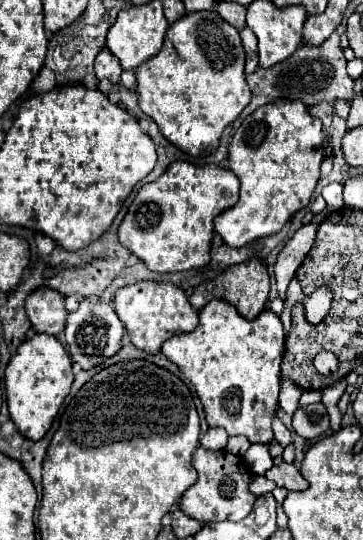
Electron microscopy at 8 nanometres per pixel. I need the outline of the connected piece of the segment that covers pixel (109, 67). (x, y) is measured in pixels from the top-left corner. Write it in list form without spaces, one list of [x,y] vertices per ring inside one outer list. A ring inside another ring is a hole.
[[[102,48],[100,54],[96,56],[94,74],[96,74],[98,80],[110,80],[112,84],[120,84],[122,68],[120,68],[118,60],[112,56],[112,52],[108,48]]]

